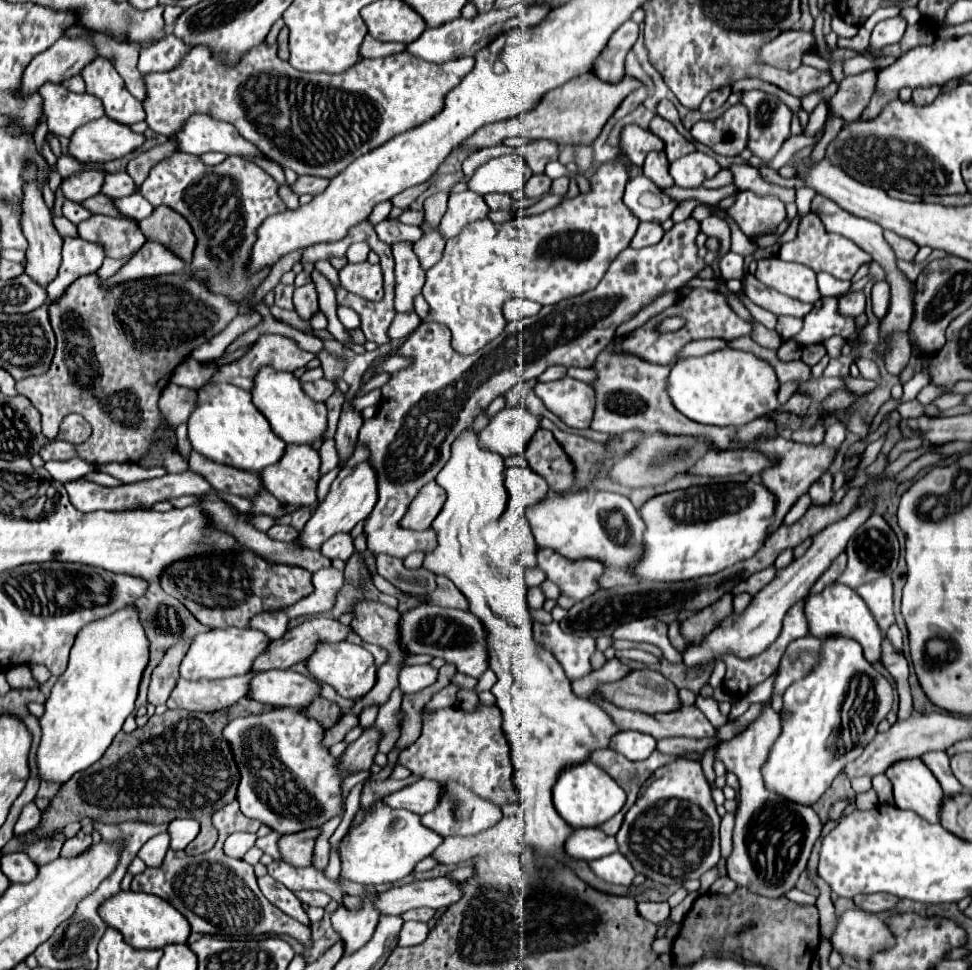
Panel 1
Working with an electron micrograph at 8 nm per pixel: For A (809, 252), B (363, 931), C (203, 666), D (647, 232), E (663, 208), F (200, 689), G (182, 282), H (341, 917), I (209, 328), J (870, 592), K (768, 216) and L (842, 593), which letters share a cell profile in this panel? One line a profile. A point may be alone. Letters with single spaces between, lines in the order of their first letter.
A
B H
C
D
E
F
G I
J
K
L

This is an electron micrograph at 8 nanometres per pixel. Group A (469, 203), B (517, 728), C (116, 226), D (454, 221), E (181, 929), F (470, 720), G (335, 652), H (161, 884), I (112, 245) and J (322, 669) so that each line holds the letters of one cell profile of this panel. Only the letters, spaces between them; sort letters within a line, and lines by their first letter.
A D
B
C I
E
F
G J
H

